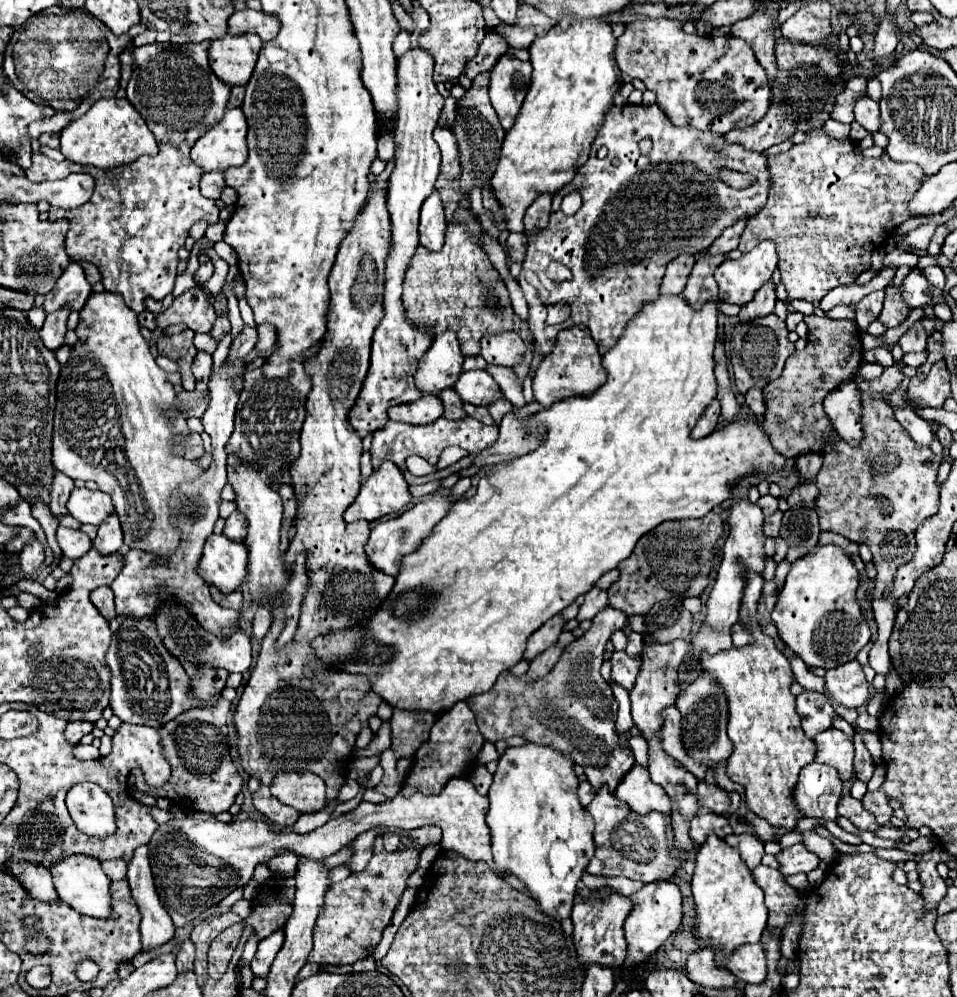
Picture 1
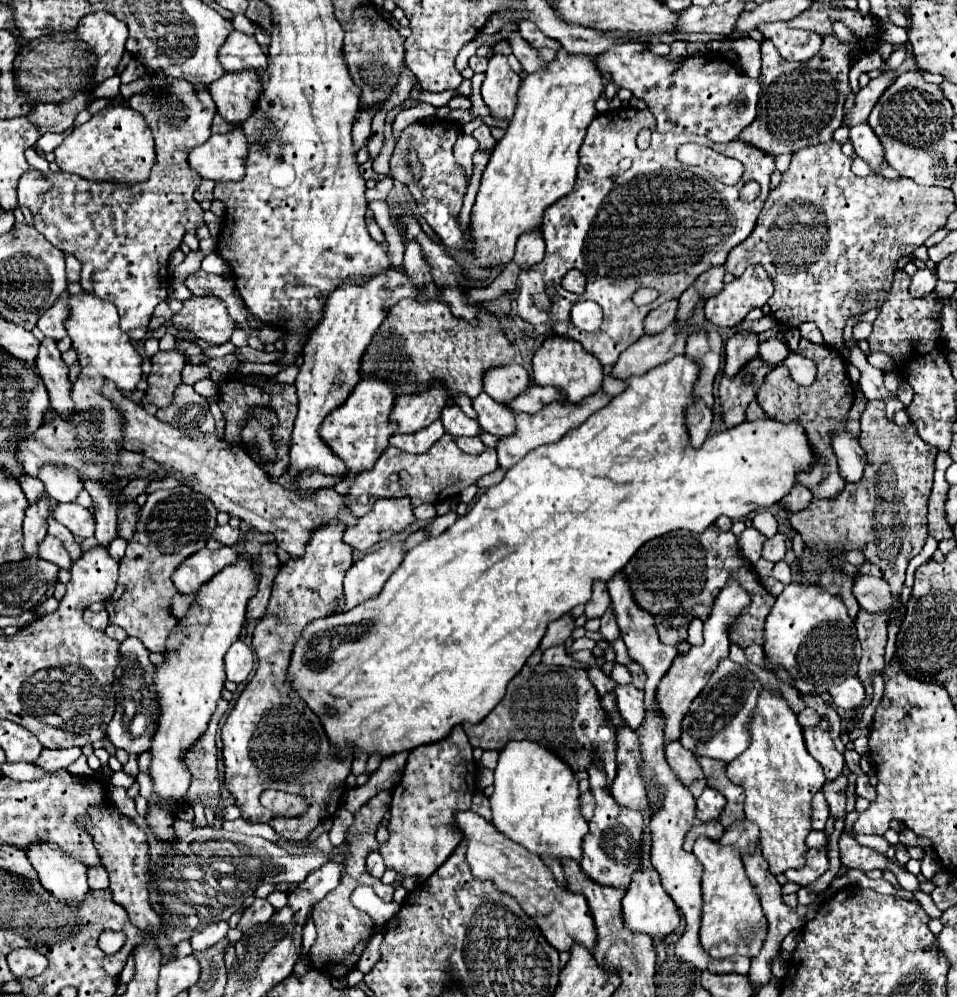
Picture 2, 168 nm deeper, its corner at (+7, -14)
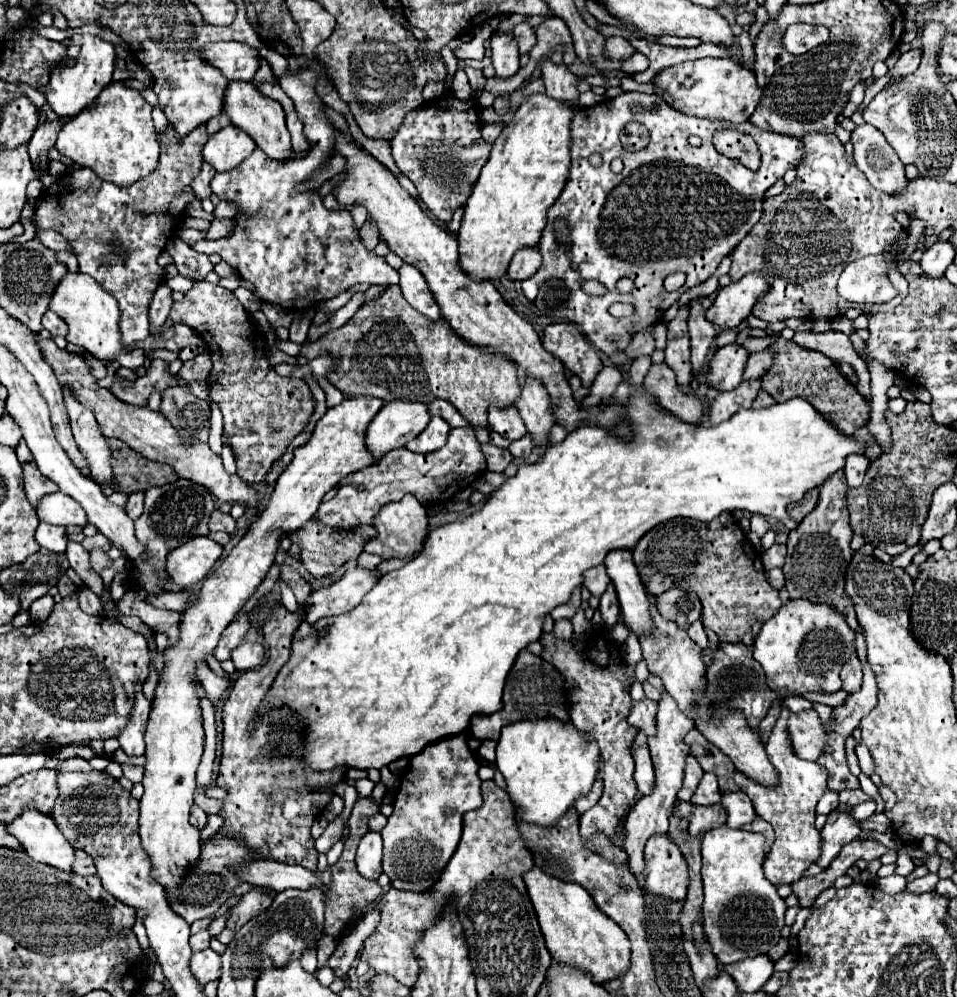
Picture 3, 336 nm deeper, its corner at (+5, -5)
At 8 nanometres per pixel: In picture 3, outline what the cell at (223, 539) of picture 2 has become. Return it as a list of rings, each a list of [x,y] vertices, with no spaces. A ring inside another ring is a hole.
[[[215,510],[211,514],[211,518],[209,518],[209,530],[211,532],[227,532],[227,534],[233,534],[235,520],[229,514],[223,514],[223,512]]]

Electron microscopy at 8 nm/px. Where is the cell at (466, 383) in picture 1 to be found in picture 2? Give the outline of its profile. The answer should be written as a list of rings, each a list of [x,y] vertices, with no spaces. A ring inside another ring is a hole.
[[[479,393],[473,401],[473,409],[477,411],[477,421],[483,431],[503,437],[511,435],[515,431],[515,421],[513,421],[513,411],[505,405],[497,405],[495,399],[491,399],[485,393]]]

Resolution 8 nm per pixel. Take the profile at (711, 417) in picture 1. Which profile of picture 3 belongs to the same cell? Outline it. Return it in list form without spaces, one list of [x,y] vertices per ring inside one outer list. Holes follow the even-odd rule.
[[[663,362],[663,364],[653,364],[643,380],[643,388],[657,398],[657,404],[671,412],[673,416],[681,418],[683,422],[697,424],[701,418],[703,402],[697,396],[687,396],[677,388],[675,374],[673,370]]]

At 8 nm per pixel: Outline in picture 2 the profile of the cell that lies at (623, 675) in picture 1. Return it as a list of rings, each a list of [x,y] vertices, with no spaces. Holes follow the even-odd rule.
[[[617,685],[613,689],[617,697],[617,707],[621,717],[629,723],[631,729],[635,729],[643,719],[643,691],[639,691],[635,685]]]

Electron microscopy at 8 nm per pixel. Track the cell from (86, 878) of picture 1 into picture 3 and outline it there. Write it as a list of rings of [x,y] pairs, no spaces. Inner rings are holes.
[[[27,806],[27,812],[19,814],[15,822],[7,824],[7,832],[19,840],[27,856],[33,860],[41,860],[43,864],[71,872],[75,850],[59,832],[51,816],[41,814],[35,810],[35,806]]]

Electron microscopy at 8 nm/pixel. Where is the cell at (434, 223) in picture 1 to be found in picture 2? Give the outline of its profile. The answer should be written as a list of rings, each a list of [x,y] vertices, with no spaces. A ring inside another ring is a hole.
[[[417,239],[407,241],[407,249],[405,249],[405,261],[403,261],[403,271],[411,277],[413,285],[427,285],[431,283],[431,269],[429,263],[425,259],[425,253],[421,251],[421,245],[417,243]]]

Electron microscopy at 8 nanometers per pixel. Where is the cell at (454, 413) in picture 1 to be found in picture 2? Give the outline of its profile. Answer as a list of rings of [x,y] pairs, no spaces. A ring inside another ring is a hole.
[[[455,437],[455,443],[461,451],[471,453],[471,455],[477,455],[477,453],[485,451],[485,445],[481,443],[479,437]]]

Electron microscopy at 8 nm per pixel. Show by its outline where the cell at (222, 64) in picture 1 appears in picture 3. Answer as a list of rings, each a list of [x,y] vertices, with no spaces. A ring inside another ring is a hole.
[[[229,82],[225,90],[225,108],[223,112],[231,118],[231,124],[247,132],[255,144],[273,160],[291,160],[293,150],[291,150],[291,140],[289,140],[289,130],[285,126],[285,114],[279,102],[265,98],[257,92],[257,88],[251,82]]]

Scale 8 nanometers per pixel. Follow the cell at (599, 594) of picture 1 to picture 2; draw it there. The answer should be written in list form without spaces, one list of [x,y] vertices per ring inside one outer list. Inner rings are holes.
[[[603,581],[595,583],[593,585],[593,597],[589,599],[589,603],[585,605],[585,617],[587,619],[595,619],[595,617],[601,617],[603,611],[611,605],[611,599],[609,599],[609,593],[607,593],[607,587]]]

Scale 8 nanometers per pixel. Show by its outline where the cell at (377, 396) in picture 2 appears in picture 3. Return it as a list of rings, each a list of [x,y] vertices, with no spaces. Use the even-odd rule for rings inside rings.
[[[363,396],[343,400],[339,406],[327,410],[327,414],[317,422],[309,442],[295,450],[291,464],[279,476],[261,516],[249,526],[249,532],[221,562],[221,566],[203,582],[197,602],[181,618],[179,642],[165,650],[167,664],[157,684],[157,698],[155,706],[151,708],[145,734],[147,764],[143,778],[145,794],[141,798],[139,836],[143,850],[151,860],[151,878],[165,888],[167,898],[183,902],[181,882],[187,876],[187,870],[199,862],[201,852],[199,830],[189,824],[189,812],[195,794],[195,772],[205,742],[197,686],[193,684],[195,662],[213,654],[221,632],[231,624],[237,610],[263,582],[275,560],[279,540],[285,534],[297,530],[301,524],[309,522],[317,512],[323,496],[333,486],[337,486],[341,478],[375,462],[371,452],[365,448],[365,430],[381,406],[383,400]]]

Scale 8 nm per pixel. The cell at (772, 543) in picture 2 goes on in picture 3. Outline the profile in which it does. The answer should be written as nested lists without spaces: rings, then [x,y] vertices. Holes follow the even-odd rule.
[[[773,544],[767,552],[761,554],[761,560],[763,560],[765,570],[771,570],[771,568],[783,568],[783,564],[785,564],[785,546]]]

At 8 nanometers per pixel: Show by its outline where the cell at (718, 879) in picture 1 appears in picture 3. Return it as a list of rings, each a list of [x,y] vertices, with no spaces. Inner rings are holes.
[[[727,824],[711,828],[701,838],[703,886],[705,886],[705,934],[721,964],[767,954],[781,938],[787,904],[763,874],[765,836],[749,830],[733,830]]]

